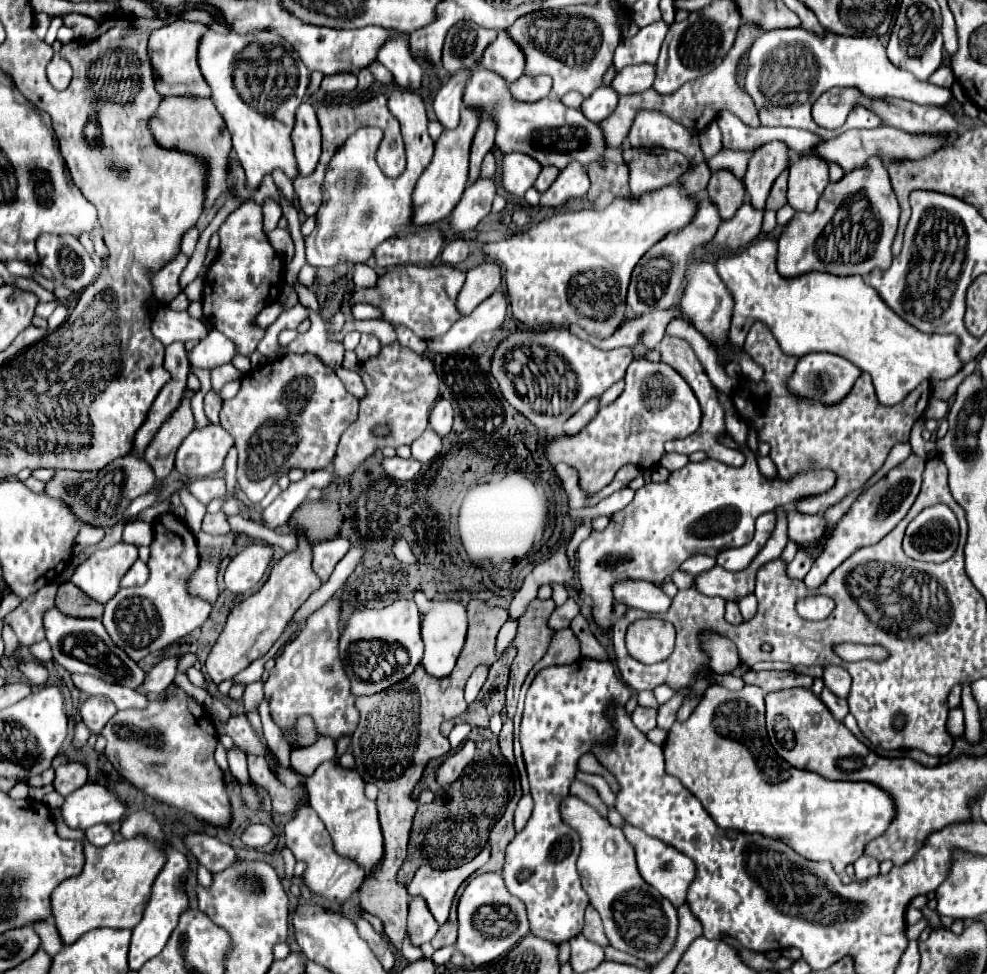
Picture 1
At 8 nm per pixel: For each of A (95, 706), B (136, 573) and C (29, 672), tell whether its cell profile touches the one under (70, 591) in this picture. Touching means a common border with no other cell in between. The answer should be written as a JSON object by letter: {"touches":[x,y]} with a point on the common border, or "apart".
{"A":"apart","B":"apart","C":"apart"}

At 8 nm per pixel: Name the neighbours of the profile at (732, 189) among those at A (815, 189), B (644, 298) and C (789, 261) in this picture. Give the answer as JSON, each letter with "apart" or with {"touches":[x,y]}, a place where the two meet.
{"A":"apart","B":{"touches":[714,206]},"C":"apart"}

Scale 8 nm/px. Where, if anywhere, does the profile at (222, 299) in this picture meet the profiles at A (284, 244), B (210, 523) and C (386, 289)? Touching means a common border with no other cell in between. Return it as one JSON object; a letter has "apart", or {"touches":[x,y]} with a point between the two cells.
{"A":{"touches":[275,248]},"B":"apart","C":"apart"}

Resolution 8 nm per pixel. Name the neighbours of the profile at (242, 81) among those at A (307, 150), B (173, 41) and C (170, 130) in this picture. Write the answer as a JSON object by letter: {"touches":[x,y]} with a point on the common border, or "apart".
{"A":{"touches":[292,141]},"B":{"touches":[198,64]},"C":{"touches":[225,125]}}

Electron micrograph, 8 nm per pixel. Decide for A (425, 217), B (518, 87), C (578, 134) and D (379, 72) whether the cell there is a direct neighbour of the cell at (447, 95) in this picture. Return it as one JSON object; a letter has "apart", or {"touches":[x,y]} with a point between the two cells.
{"A":{"touches":[459,121]},"B":"apart","C":{"touches":[464,87]},"D":"apart"}

